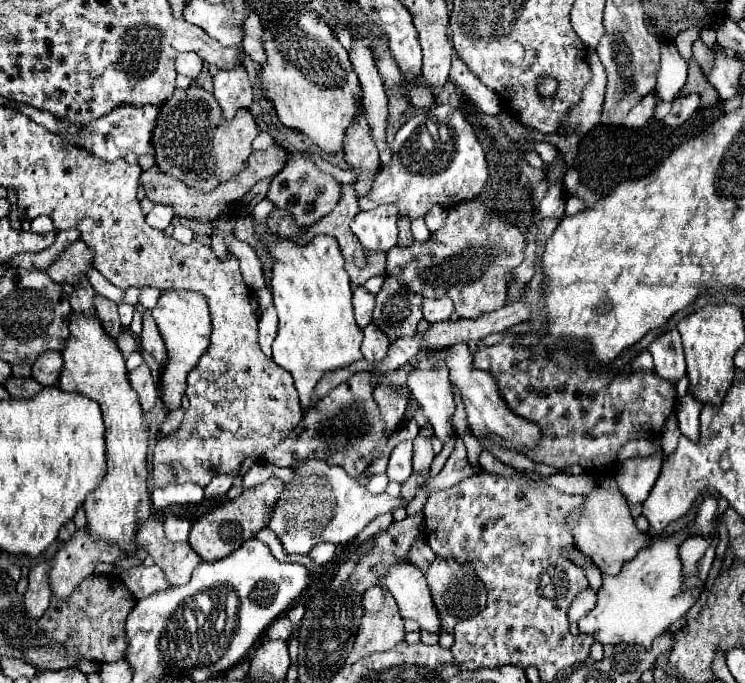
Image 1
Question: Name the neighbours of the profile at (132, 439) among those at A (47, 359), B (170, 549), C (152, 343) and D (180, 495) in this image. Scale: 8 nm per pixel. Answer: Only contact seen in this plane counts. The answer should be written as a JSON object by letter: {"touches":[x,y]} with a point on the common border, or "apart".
{"A":{"touches":[62,362]},"B":{"touches":[136,529]},"C":"apart","D":{"touches":[151,502]}}

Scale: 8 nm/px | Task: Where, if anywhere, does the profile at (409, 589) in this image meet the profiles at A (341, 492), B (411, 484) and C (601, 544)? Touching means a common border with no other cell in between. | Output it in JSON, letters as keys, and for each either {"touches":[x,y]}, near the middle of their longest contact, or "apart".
{"A":"apart","B":"apart","C":"apart"}

